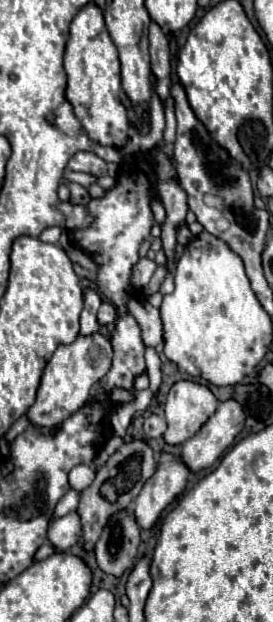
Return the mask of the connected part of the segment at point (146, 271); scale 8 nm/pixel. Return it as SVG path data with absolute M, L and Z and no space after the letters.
M147 257L142 258L132 270L132 284L136 288L144 288L150 282L154 270L156 270L156 262Z

